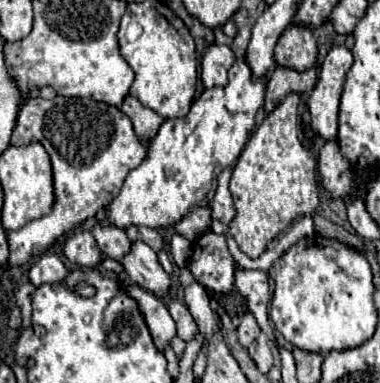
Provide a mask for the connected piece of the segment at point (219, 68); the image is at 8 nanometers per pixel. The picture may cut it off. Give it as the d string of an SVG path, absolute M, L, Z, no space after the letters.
M212 44L202 58L202 82L206 88L226 86L228 70L234 64L234 52L224 44Z

